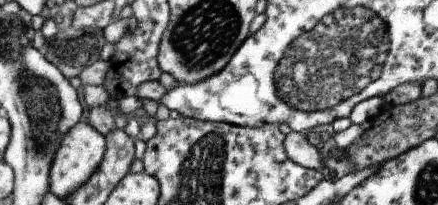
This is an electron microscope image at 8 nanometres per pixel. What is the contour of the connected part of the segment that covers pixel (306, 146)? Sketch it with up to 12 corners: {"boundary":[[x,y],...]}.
{"boundary":[[302,132],[284,138],[287,156],[322,172],[324,159]]}

